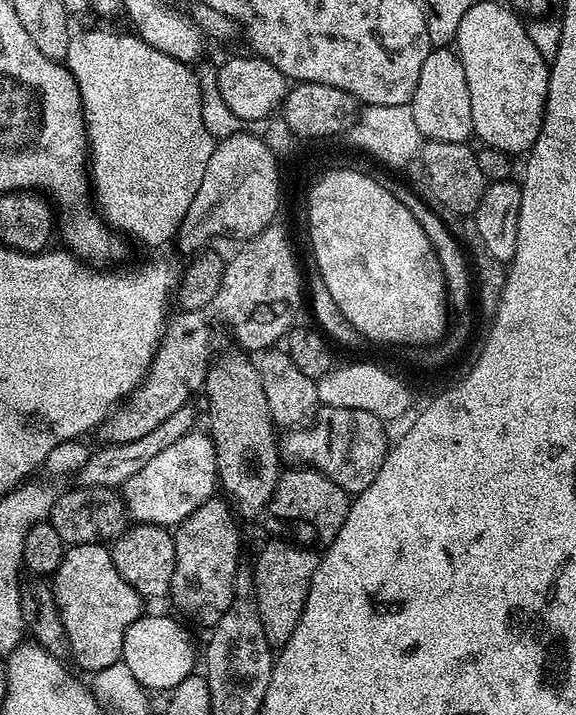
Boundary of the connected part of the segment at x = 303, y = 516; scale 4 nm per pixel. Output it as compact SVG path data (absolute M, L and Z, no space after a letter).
M296 466L291 470L293 472L281 471L280 481L274 486L272 500L266 509L268 524L280 531L277 533L287 534L293 541L305 546L327 546L338 530L342 530L342 522L346 522L349 493L344 492L338 482L311 466Z

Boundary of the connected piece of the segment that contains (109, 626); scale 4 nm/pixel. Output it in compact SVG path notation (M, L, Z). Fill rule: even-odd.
M74 544L65 551L58 570L50 577L62 626L66 626L68 651L88 674L117 663L126 651L126 630L142 615L142 597L118 574L112 553L104 544Z

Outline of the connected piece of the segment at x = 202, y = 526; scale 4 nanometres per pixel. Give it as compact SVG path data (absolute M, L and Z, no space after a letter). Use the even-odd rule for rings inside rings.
M224 498L202 502L194 514L175 525L176 561L170 600L182 611L207 626L213 626L230 610L235 572L240 565L240 532L237 513Z

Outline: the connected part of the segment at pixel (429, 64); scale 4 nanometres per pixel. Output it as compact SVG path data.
M448 46L433 47L431 54L422 62L422 74L418 74L418 86L410 101L421 137L442 142L465 143L473 135L472 111L470 110L470 86L466 86L466 70L462 70L462 62L455 51Z

